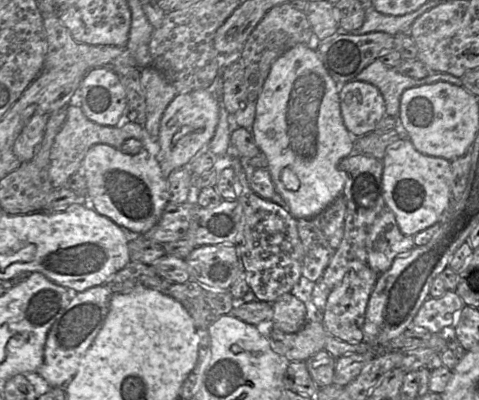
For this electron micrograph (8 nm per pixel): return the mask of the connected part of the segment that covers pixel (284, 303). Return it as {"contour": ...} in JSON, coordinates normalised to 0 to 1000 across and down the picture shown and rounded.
{"contour":[[[610,733],[585,740],[570,763],[566,815],[591,833],[618,833],[641,805],[637,760]]]}

